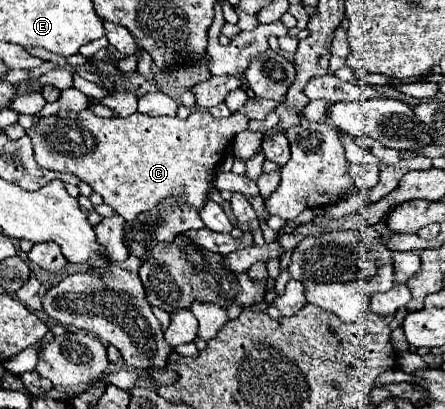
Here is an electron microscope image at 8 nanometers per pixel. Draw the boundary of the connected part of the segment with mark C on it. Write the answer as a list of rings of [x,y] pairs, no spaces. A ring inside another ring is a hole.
[[[90,109],[80,113],[60,111],[40,119],[26,135],[34,145],[34,159],[50,171],[66,171],[88,183],[106,205],[126,221],[174,197],[180,207],[202,211],[210,187],[210,175],[228,155],[232,139],[248,129],[242,113],[216,119],[208,111],[192,111],[186,119],[150,117],[132,113],[128,117],[98,117]]]

